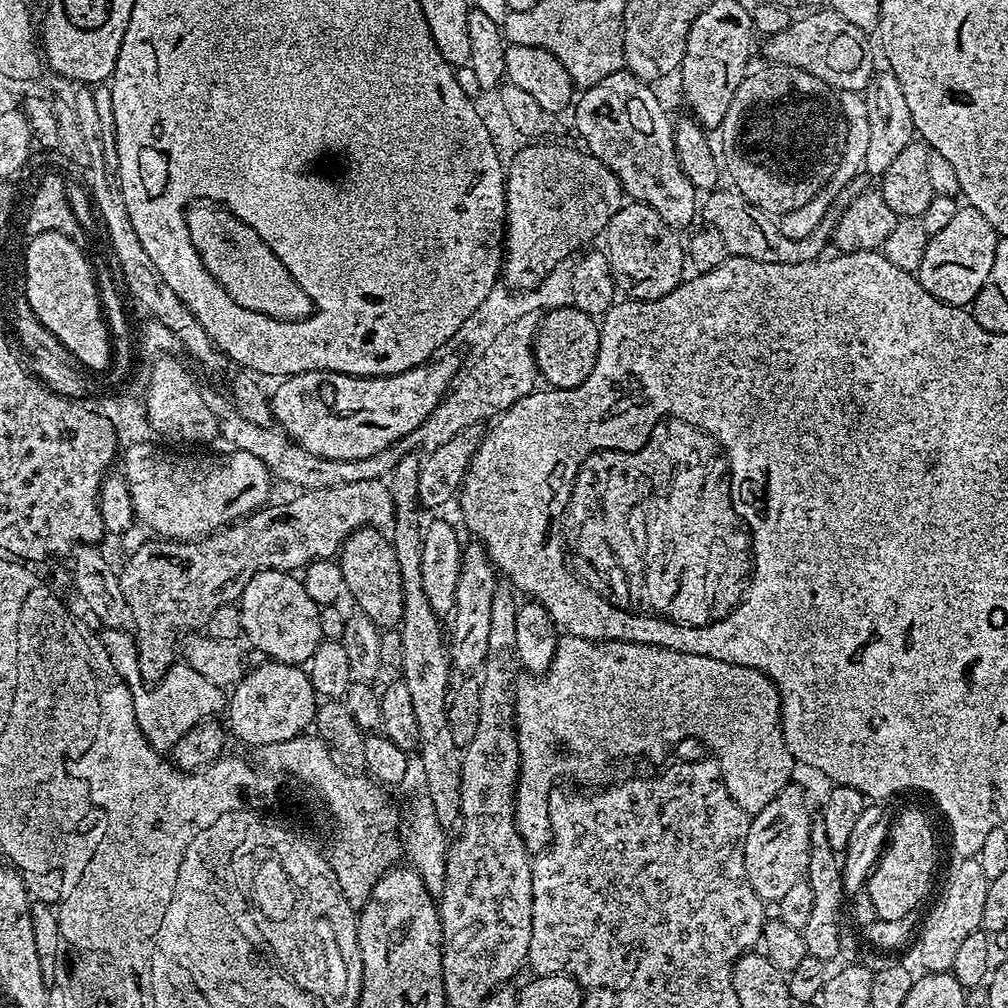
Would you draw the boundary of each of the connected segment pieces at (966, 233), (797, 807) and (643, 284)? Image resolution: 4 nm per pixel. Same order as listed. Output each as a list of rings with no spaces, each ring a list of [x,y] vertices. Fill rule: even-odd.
[[[970,206],[957,207],[954,219],[938,234],[928,237],[926,255],[918,273],[920,284],[934,298],[957,306],[971,305],[974,294],[992,279],[998,234],[985,216]]]
[[[785,790],[762,811],[751,817],[744,839],[746,878],[761,900],[778,902],[794,882],[805,879],[810,862],[810,830],[813,817],[804,809],[804,800]]]
[[[628,202],[619,208],[610,218],[606,229],[608,245],[606,251],[608,261],[612,263],[612,271],[621,281],[624,280],[632,287],[631,295],[637,300],[657,300],[673,292],[685,279],[684,264],[686,266],[686,244],[680,241],[681,233],[667,224],[658,210],[646,203]]]

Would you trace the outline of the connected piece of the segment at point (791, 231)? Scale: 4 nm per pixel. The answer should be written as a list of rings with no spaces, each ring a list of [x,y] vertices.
[[[846,90],[839,91],[838,99],[840,102],[840,113],[844,121],[844,140],[845,148],[844,155],[841,157],[838,166],[835,168],[834,174],[827,182],[827,186],[818,194],[806,202],[806,205],[799,207],[797,210],[792,210],[783,213],[778,220],[780,229],[786,237],[791,240],[798,238],[809,237],[810,234],[818,228],[818,223],[822,222],[825,217],[826,210],[835,203],[837,197],[840,196],[841,190],[853,183],[857,177],[856,174],[861,171],[866,148],[870,141],[871,118],[869,114],[867,97],[858,91]]]

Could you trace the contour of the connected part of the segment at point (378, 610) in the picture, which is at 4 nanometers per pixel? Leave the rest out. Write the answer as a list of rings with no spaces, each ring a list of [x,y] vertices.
[[[359,528],[344,541],[338,553],[338,572],[344,577],[345,589],[356,599],[364,613],[380,630],[392,630],[403,618],[403,578],[393,541],[379,528]]]

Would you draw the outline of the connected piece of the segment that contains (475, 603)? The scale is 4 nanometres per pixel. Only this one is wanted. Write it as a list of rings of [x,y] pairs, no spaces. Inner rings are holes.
[[[468,545],[461,551],[458,584],[455,590],[456,607],[454,609],[454,628],[448,650],[451,671],[458,677],[473,674],[483,665],[489,650],[489,642],[494,634],[492,628],[492,610],[496,596],[498,574],[491,556],[483,545]]]

